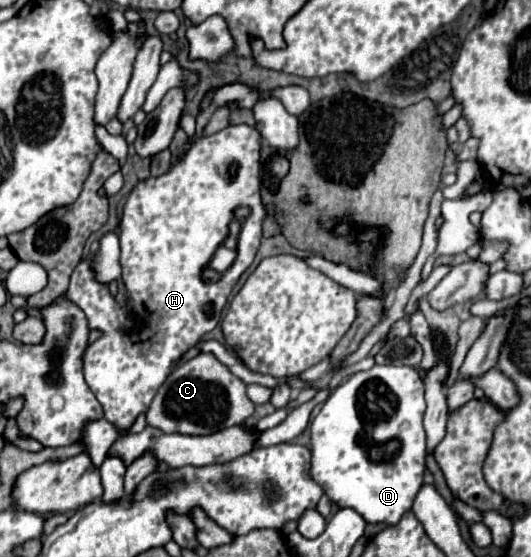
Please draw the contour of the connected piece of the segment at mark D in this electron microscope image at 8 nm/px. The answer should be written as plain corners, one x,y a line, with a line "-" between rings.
373,366
367,372
355,372
347,382
339,384
329,398
325,400
321,412
315,416
313,424
311,424
311,476
315,482
319,482
319,486
323,488
323,492
339,506
339,508
353,508
357,510
365,522
371,524
397,524
405,512
411,510
413,500
423,484
423,472
425,472
425,428
423,428
423,412
425,412
425,398
423,398
423,380
417,374
415,368
411,366

